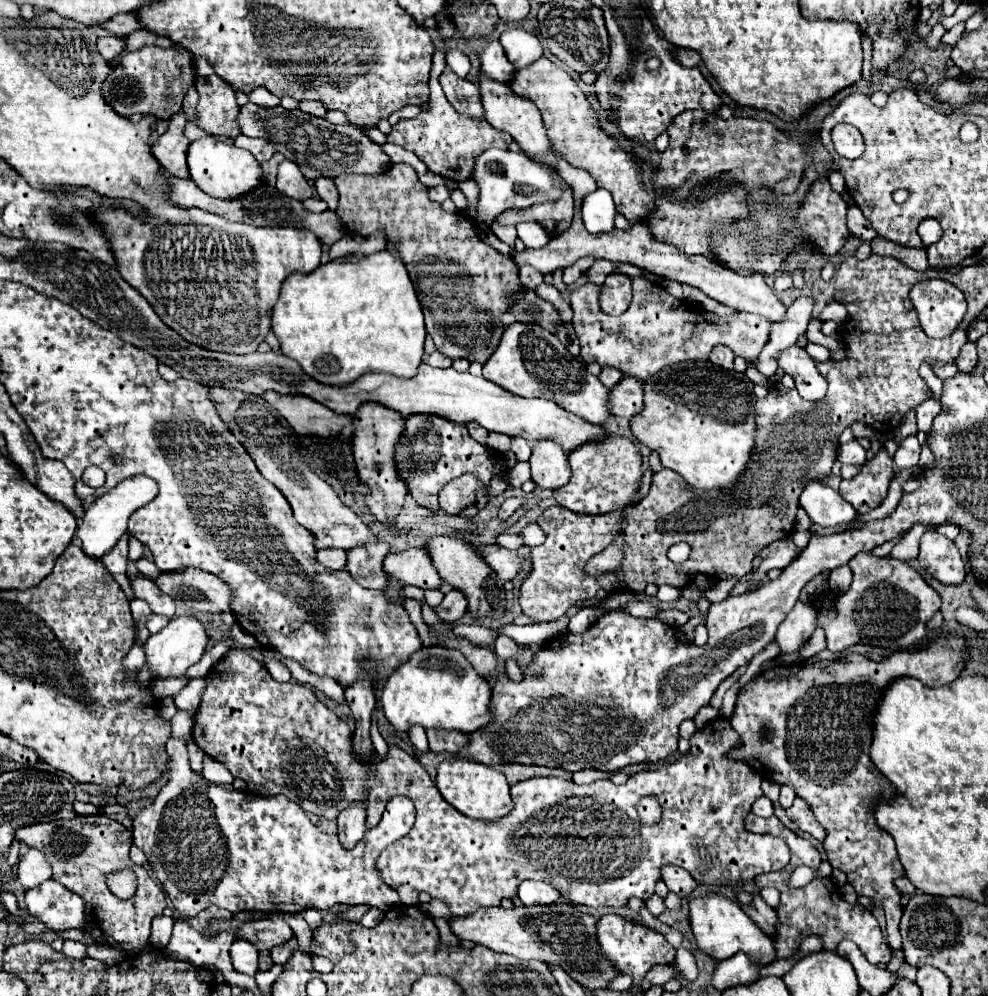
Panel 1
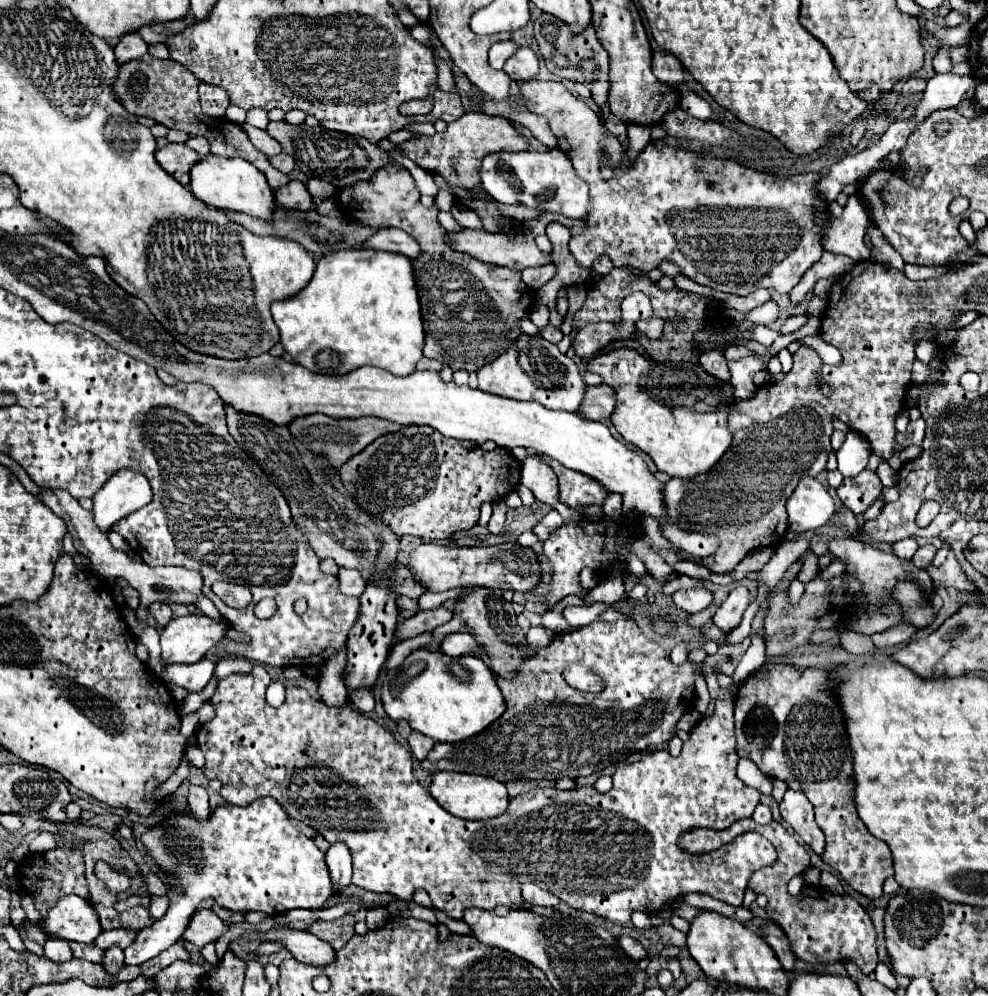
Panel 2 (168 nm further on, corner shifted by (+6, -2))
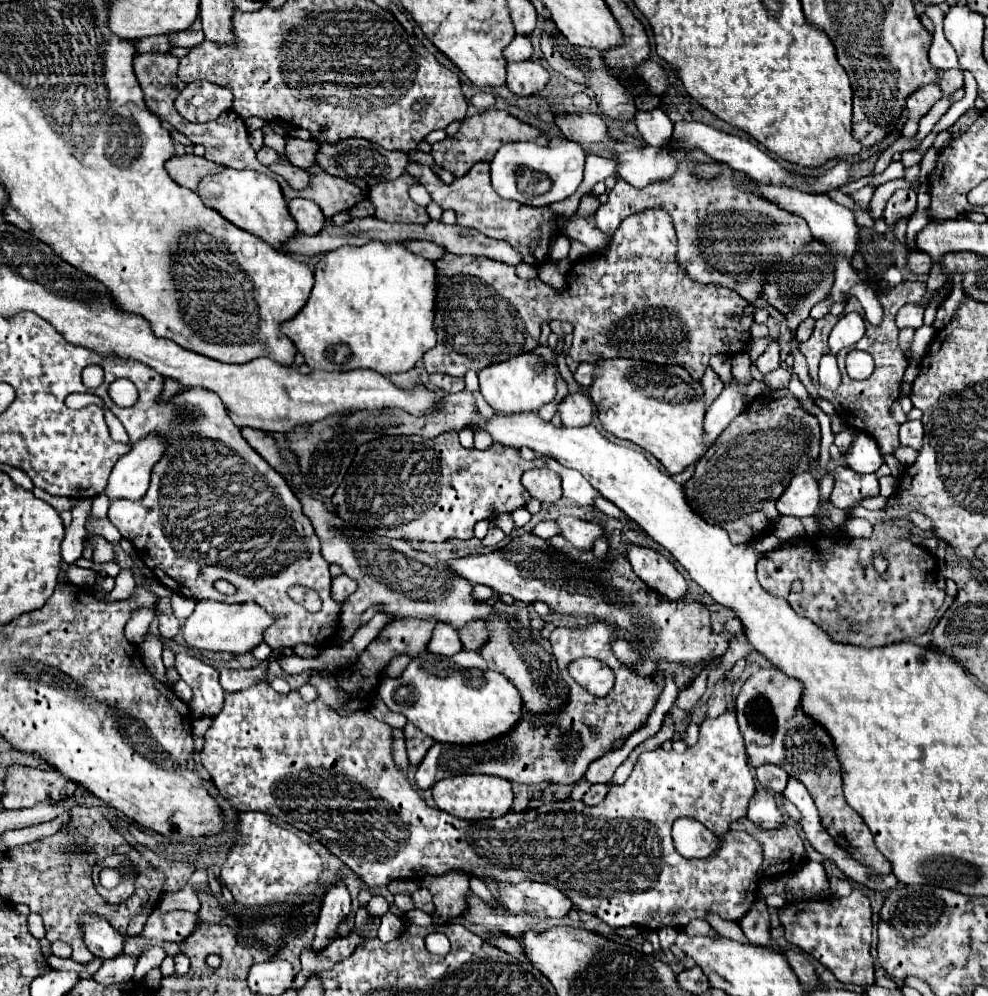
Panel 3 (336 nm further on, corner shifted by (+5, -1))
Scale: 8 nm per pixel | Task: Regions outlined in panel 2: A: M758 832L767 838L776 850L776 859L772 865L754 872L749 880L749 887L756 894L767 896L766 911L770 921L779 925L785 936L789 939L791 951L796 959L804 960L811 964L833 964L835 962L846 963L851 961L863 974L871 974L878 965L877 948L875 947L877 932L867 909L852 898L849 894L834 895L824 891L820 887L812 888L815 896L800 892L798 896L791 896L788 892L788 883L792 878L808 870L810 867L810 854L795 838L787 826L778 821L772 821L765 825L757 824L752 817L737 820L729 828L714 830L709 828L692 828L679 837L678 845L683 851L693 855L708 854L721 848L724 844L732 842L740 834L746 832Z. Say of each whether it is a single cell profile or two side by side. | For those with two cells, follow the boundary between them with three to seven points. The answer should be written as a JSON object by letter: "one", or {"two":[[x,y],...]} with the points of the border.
{"A":"one"}

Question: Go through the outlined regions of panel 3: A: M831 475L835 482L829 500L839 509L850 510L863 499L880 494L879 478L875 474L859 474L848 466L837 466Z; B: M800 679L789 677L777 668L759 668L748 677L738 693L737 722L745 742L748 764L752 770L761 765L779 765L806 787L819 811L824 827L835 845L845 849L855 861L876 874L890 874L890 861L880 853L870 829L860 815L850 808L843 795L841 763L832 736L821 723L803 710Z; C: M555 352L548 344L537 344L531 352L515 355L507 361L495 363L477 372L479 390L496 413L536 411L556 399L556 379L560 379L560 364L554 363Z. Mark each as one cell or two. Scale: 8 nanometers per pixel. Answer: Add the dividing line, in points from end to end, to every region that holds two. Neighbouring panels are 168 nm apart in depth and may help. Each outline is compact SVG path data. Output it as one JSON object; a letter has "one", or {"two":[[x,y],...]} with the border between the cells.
{"A":"one","B":"one","C":"one"}

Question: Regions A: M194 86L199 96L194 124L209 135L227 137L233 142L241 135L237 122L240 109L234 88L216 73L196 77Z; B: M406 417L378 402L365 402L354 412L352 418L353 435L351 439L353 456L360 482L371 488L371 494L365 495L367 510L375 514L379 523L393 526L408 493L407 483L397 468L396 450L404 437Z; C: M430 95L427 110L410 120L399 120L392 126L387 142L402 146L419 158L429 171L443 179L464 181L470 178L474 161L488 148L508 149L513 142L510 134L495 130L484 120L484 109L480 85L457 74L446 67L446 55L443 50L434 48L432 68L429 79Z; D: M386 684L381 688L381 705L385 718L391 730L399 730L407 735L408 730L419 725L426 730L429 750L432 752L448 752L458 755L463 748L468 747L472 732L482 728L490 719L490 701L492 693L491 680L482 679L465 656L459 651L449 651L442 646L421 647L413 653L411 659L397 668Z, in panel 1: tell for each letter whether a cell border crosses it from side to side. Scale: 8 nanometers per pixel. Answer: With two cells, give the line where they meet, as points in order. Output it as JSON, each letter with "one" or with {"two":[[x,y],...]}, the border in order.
{"A":"one","B":"one","C":{"two":[[445,66],[437,79],[448,102],[465,116],[483,119]]},"D":{"two":[[426,731],[429,728],[442,728],[456,729],[470,734]]}}

